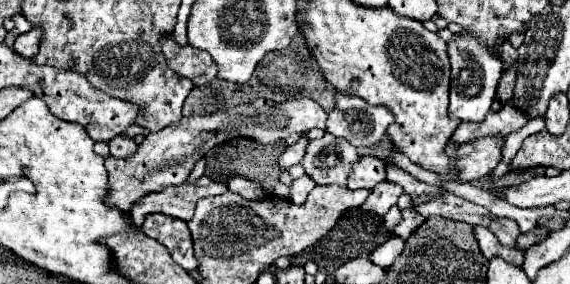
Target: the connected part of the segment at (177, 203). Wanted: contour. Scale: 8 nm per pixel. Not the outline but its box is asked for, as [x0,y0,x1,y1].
[131,176,227,226]

